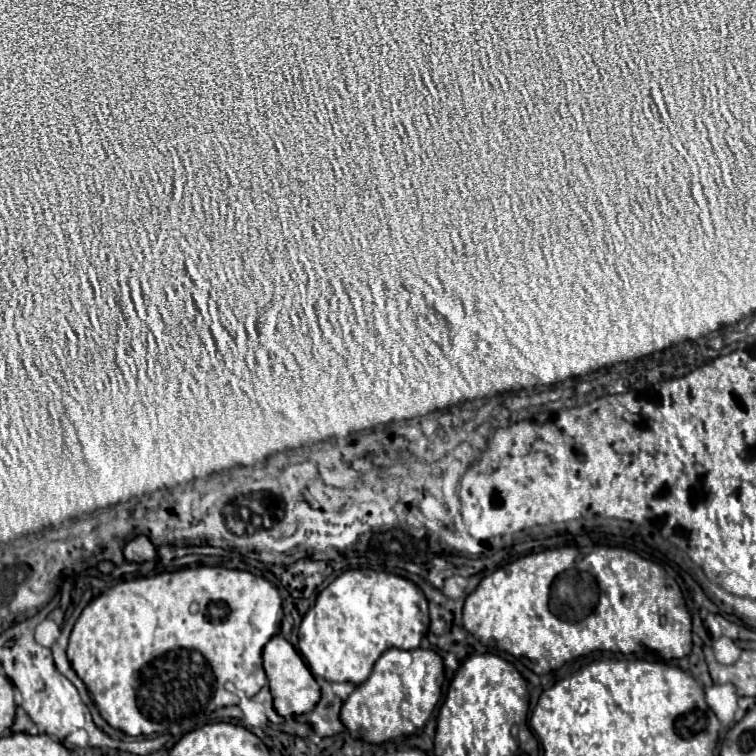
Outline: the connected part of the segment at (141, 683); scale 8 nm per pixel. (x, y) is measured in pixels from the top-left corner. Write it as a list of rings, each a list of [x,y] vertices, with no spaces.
[[[222,566],[182,567],[120,582],[94,598],[74,624],[68,660],[88,686],[100,716],[112,728],[128,736],[150,736],[164,734],[178,722],[180,738],[192,730],[192,718],[208,720],[214,710],[240,702],[224,688],[226,682],[232,682],[248,698],[266,686],[262,648],[278,632],[282,618],[282,598],[266,578]]]

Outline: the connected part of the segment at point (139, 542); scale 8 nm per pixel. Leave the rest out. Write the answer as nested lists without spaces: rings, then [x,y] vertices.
[[[136,536],[124,546],[124,558],[128,562],[146,562],[156,558],[156,548],[146,536]]]

